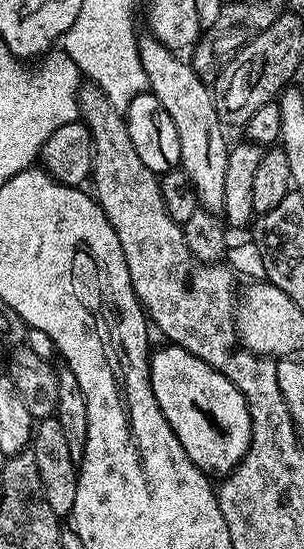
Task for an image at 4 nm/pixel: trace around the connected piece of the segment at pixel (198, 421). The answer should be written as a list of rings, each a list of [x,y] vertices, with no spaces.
[[[164,344],[152,351],[149,359],[149,383],[153,385],[153,395],[169,421],[173,435],[179,440],[183,452],[195,463],[206,476],[217,480],[224,479],[244,460],[252,442],[252,422],[248,414],[248,400],[244,393],[232,383],[227,376],[221,374],[211,364],[199,360],[182,346]]]

